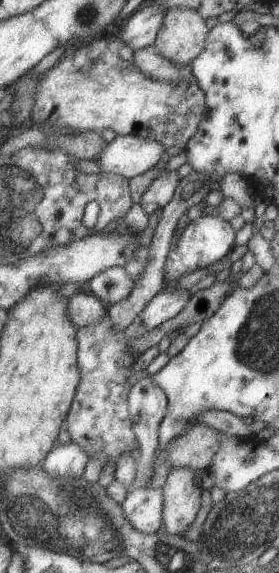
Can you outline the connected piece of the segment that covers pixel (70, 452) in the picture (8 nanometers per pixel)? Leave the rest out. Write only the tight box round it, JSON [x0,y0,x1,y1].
[41,441,88,477]

